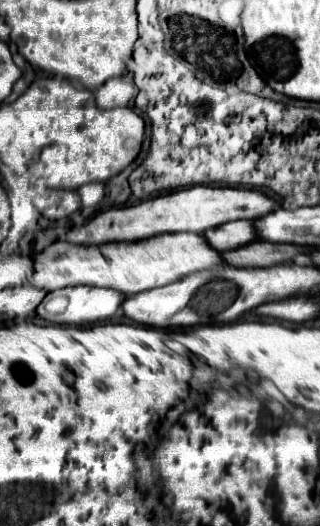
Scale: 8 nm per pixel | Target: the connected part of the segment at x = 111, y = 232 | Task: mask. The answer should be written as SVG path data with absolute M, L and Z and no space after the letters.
M192 186L170 192L166 196L150 198L138 202L134 206L110 208L106 212L96 214L84 226L68 232L66 240L76 244L98 244L98 242L134 242L142 238L150 238L162 232L196 232L202 234L214 226L222 226L232 220L256 220L262 214L270 214L282 208L280 202L268 198L258 190L242 190L242 188L214 188L214 186Z

